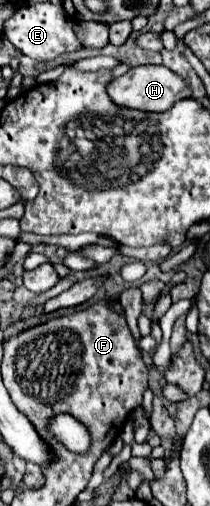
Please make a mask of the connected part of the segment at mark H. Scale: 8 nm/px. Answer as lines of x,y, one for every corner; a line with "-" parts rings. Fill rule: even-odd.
141,65
141,67
129,69
123,77
113,79
107,87
107,93
121,107
159,113
159,111
171,109
171,105
177,103
179,99
189,99
191,97
191,87
183,81
181,75
173,73
165,65

